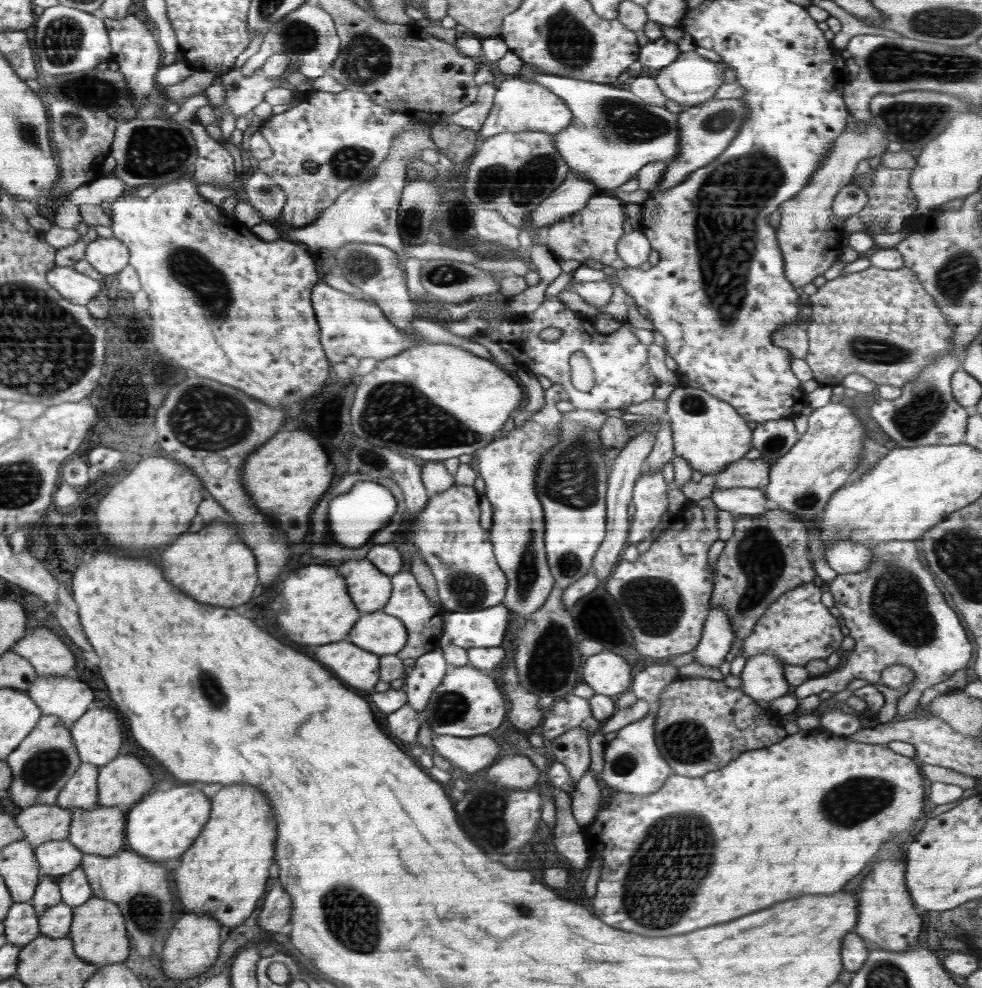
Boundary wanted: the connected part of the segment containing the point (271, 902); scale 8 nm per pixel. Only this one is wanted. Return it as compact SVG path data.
M276 882L264 900L264 908L258 918L258 924L262 926L260 929L279 932L290 921L292 910L292 897L282 889L280 882Z

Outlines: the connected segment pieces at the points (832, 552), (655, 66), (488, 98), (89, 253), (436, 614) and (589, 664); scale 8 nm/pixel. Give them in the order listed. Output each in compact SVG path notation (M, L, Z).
M838 540L838 542L834 542L834 546L828 544L826 560L828 566L837 574L864 572L872 561L872 551L866 544L850 542L850 540Z
M663 36L646 43L639 50L639 61L645 72L653 74L674 62L680 53L677 43Z
M493 83L481 84L478 86L476 102L464 107L456 114L442 118L438 123L452 123L464 128L478 131L482 128L482 123L486 120L490 109L493 106L496 88Z
M98 236L86 246L83 258L102 275L116 275L128 264L128 247L114 236Z
M410 571L399 572L391 576L392 594L388 602L381 608L384 613L400 618L405 624L408 632L407 644L403 650L397 652L395 656L404 660L407 658L418 659L424 654L433 652L440 648L441 637L444 631L444 614L448 612L441 601L432 601L426 597L426 593L420 589L420 584Z
M610 650L588 657L582 668L582 676L584 683L595 694L603 696L622 694L629 691L633 684L630 664Z

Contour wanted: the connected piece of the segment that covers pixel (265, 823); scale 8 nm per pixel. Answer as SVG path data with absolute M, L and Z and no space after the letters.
M246 783L223 785L220 791L211 799L210 816L206 824L204 824L200 836L195 838L192 846L182 854L182 864L180 864L180 868L174 872L174 880L176 880L176 888L178 888L178 898L180 898L180 902L184 904L184 910L188 910L188 912L196 912L196 910L198 910L198 912L204 912L204 914L208 914L208 912L218 912L218 916L212 916L212 918L216 918L220 926L226 925L230 926L230 928L234 928L234 926L242 924L242 922L256 910L258 900L260 900L262 894L266 892L266 882L264 882L264 880L268 880L268 868L274 863L274 842L276 842L276 817L274 817L272 805L270 805L268 797L264 795L264 791L261 791L256 786L246 785Z

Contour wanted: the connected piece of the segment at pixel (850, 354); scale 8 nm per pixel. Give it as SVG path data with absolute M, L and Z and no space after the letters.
M870 266L862 272L834 278L809 295L807 308L810 311L810 323L806 328L809 348L804 360L811 368L813 379L820 385L833 387L842 384L846 375L858 373L877 386L890 384L902 388L952 348L954 329L934 303L934 298L923 290L915 272L906 266L898 270Z

